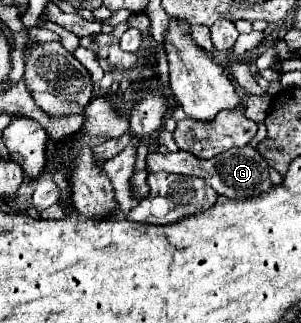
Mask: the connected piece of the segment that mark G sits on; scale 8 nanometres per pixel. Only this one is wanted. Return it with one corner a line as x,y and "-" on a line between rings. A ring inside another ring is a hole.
237,148
237,150
229,150
227,154
219,154
211,160
199,160
195,158
193,154
185,152
185,150
179,150
179,152
167,152
167,154
161,154
161,152
149,152
147,154
147,170
149,172
175,172
175,174
195,174
195,176
201,176
209,182
209,186
221,194
221,196
227,196
227,198
247,198
247,196
253,196
253,194
261,194
265,190
271,190
271,180
269,180
269,166
267,162
261,158
261,154
255,150
255,148

